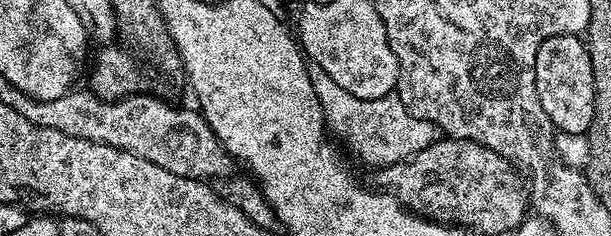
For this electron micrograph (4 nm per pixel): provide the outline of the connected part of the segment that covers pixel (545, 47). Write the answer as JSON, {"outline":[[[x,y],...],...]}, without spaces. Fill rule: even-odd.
{"outline":[[[578,35],[554,36],[541,42],[535,63],[535,85],[541,107],[558,131],[586,134],[591,129],[595,113],[593,57],[590,48]]]}

